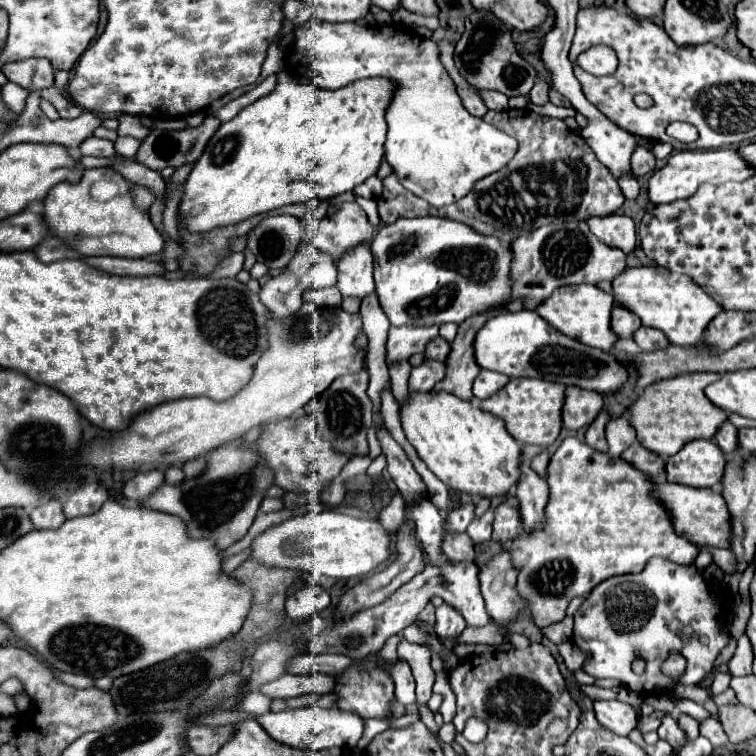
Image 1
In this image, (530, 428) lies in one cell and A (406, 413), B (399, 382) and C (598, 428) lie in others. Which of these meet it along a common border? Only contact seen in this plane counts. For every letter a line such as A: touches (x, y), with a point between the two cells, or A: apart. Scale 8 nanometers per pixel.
A: touches (501, 420)
B: apart
C: apart

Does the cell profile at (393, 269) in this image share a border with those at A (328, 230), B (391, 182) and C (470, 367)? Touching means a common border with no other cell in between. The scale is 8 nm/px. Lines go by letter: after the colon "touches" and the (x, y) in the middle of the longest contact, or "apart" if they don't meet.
A: touches (373, 237)
B: touches (400, 218)
C: touches (475, 314)

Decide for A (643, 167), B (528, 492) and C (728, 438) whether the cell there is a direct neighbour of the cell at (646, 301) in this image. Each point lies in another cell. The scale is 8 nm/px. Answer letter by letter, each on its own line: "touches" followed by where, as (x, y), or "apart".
A: apart
B: apart
C: apart

